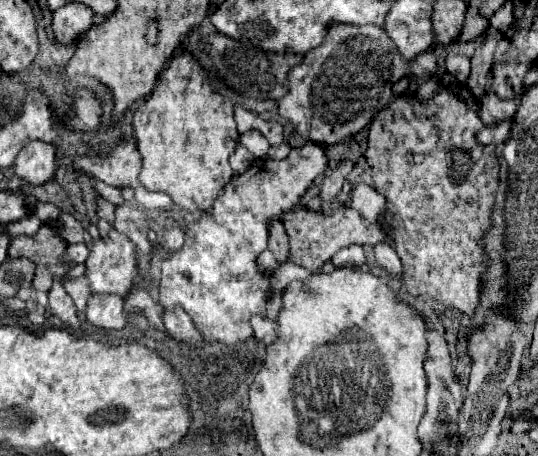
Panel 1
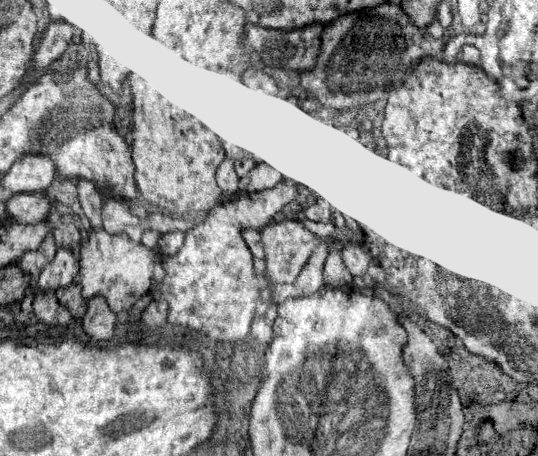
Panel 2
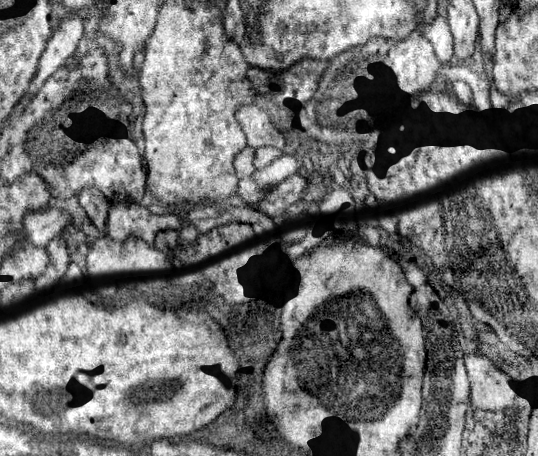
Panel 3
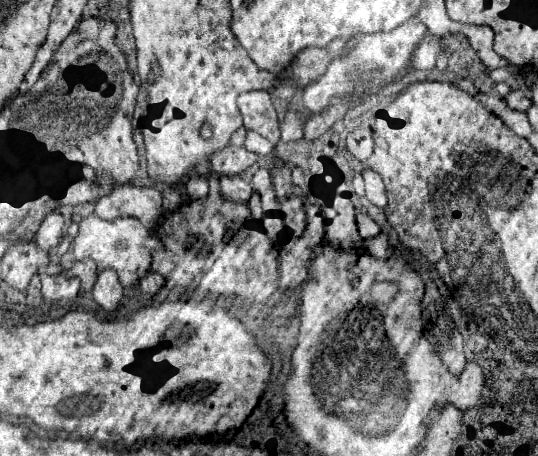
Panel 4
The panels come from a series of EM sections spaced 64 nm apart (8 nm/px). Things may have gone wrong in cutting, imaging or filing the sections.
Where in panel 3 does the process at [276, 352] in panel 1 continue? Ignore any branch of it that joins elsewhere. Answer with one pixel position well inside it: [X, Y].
[344, 384]

